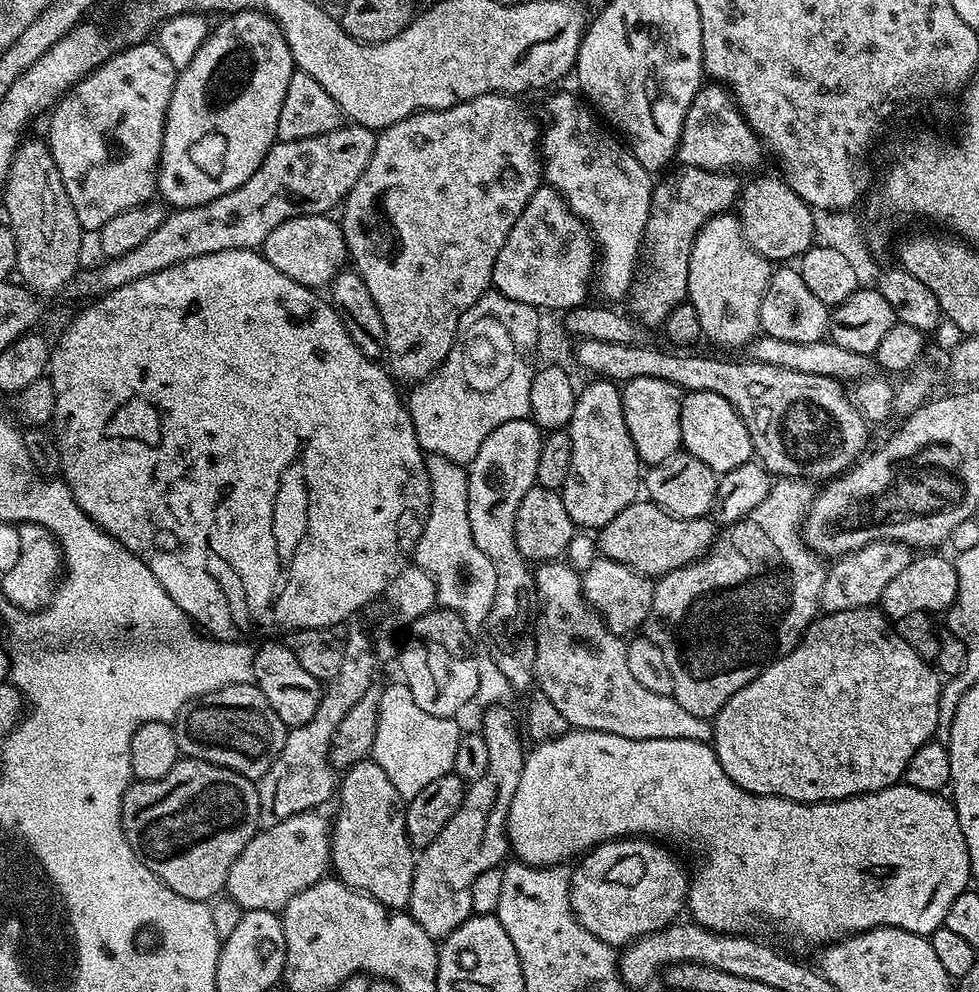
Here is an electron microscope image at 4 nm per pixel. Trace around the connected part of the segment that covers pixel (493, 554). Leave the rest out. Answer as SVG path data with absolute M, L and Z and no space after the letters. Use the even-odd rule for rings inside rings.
M522 419L511 428L490 432L481 444L475 458L467 467L467 505L471 537L475 545L491 562L493 574L506 570L510 582L520 582L524 592L533 589L533 577L527 570L527 561L517 550L516 520L522 498L535 487L541 442L544 434L531 419Z

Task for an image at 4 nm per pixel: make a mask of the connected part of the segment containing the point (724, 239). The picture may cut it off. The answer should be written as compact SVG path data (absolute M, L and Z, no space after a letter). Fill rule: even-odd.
M739 215L710 218L694 238L694 250L690 250L687 299L697 311L703 339L720 348L747 349L760 332L762 298L773 271L770 261L746 242Z

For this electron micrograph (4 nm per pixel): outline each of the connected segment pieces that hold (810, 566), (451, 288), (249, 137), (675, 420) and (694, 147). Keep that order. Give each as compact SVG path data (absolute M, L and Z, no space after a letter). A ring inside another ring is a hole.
M777 479L765 500L755 510L750 510L746 518L727 525L705 556L655 581L654 602L642 632L662 650L674 678L671 696L689 714L712 720L742 686L758 678L762 669L794 651L817 619L821 611L822 582L826 582L828 568L805 544L802 535L804 515L812 505L813 495L814 488L809 481Z
M491 92L482 94L478 98L470 98L466 102L449 108L421 110L413 116L408 116L402 122L383 129L376 137L374 154L366 170L362 170L362 178L354 182L350 194L342 202L344 241L348 247L351 263L356 263L353 264L354 271L360 275L362 282L366 282L366 290L370 290L370 298L374 298L374 306L378 306L378 314L382 314L388 343L386 364L397 381L419 382L427 379L450 354L451 347L454 346L460 316L468 307L474 306L481 295L489 291L498 250L502 250L502 242L506 242L514 222L518 222L518 214L526 210L526 202L530 202L534 190L541 187L542 128L539 123L536 125L535 118L528 113L527 106L520 100L523 99L512 94Z
M234 12L223 17L220 25L213 27L208 36L198 46L198 54L194 54L190 66L179 69L176 77L176 85L170 94L170 106L166 110L166 122L164 123L164 137L162 138L162 150L160 151L160 171L158 173L158 196L165 205L173 209L189 208L190 206L202 206L246 182L254 170L266 158L266 154L277 143L276 131L278 130L278 114L282 114L282 98L286 98L286 86L290 86L290 78L294 71L290 46L286 46L286 38L278 26L278 22L264 12Z
M634 378L620 388L626 430L630 430L630 442L634 442L634 450L641 465L661 464L666 462L666 458L681 451L680 415L685 395L684 389L674 382L666 382L666 378Z
M708 82L696 91L690 110L686 110L686 122L682 122L682 134L676 143L676 160L686 168L705 168L715 172L752 168L756 164L756 144L758 145L757 134L740 113L740 107L731 92L723 84Z

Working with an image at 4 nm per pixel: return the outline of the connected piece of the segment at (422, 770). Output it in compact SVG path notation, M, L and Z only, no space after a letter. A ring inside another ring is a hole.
M403 682L383 689L371 757L406 802L420 794L434 779L452 772L455 751L462 735L457 722L453 717L426 713Z

